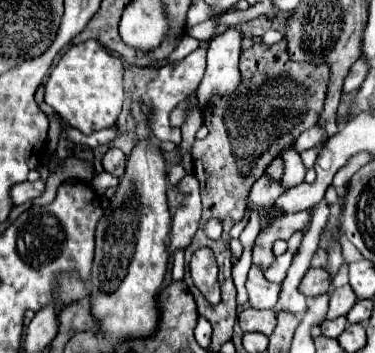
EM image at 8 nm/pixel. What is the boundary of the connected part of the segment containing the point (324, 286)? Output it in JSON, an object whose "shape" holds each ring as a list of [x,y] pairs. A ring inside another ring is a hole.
{"shape":[[[309,269],[305,273],[305,277],[301,279],[301,285],[299,285],[299,291],[305,295],[305,297],[315,297],[315,295],[321,295],[325,291],[329,291],[329,273],[325,269]]]}

